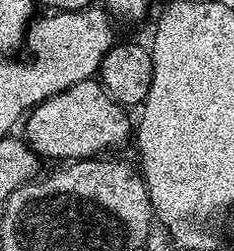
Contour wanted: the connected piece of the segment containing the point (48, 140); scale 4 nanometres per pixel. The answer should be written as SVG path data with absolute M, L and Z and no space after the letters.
M89 78L31 108L25 119L25 138L36 155L44 160L94 159L114 152L111 150L121 146L130 135L132 138L133 119L127 115L130 114L116 99L110 99L102 83Z

